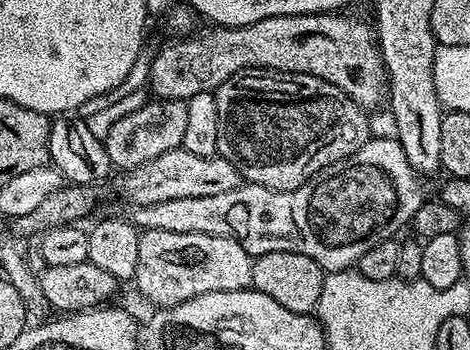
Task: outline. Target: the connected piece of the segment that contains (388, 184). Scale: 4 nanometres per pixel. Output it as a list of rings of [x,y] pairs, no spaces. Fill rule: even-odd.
[[[370,137],[350,158],[328,166],[316,178],[311,178],[294,190],[272,190],[252,184],[242,184],[219,196],[191,196],[187,200],[163,200],[163,204],[139,206],[132,211],[131,221],[141,230],[163,232],[199,232],[211,236],[229,236],[251,256],[267,252],[299,252],[311,256],[327,272],[356,267],[359,259],[371,252],[375,244],[390,241],[401,229],[412,223],[419,212],[423,195],[422,179],[411,168],[396,137]]]

